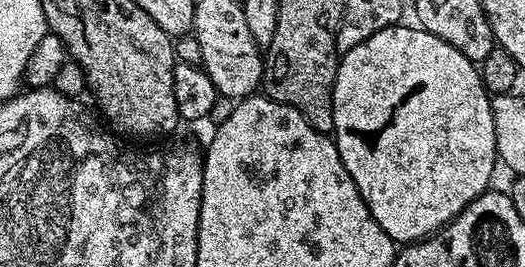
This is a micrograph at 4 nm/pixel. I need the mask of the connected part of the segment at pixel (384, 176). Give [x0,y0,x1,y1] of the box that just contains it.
[331,26,499,246]

